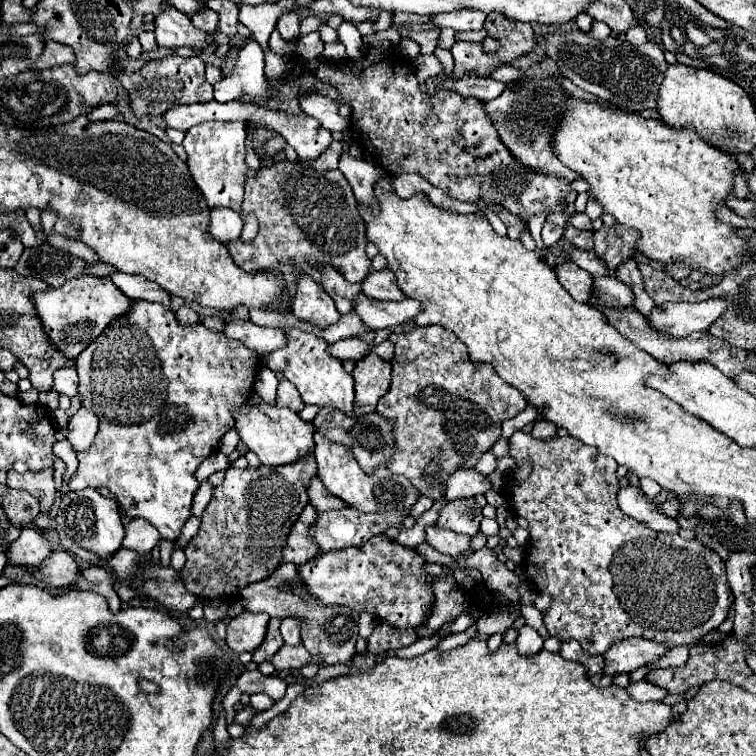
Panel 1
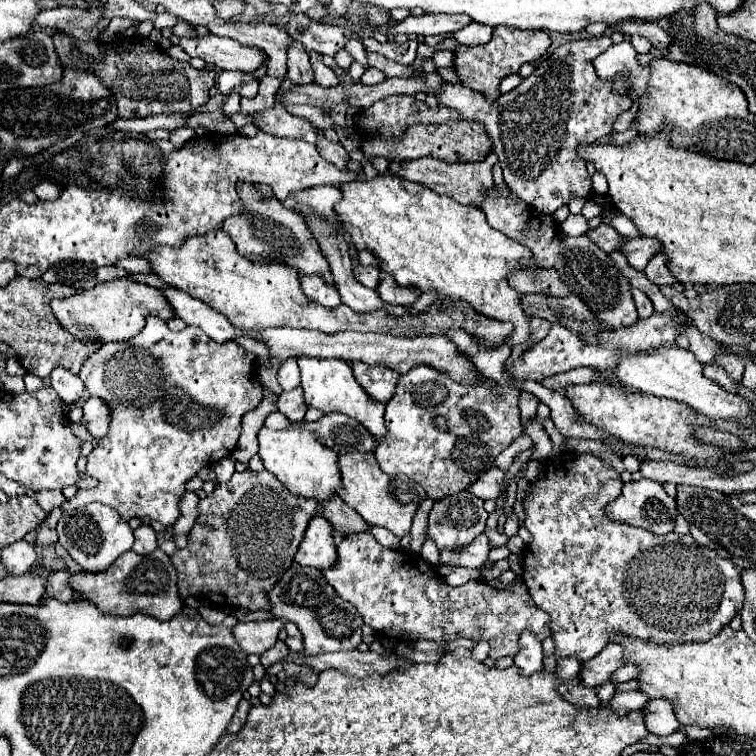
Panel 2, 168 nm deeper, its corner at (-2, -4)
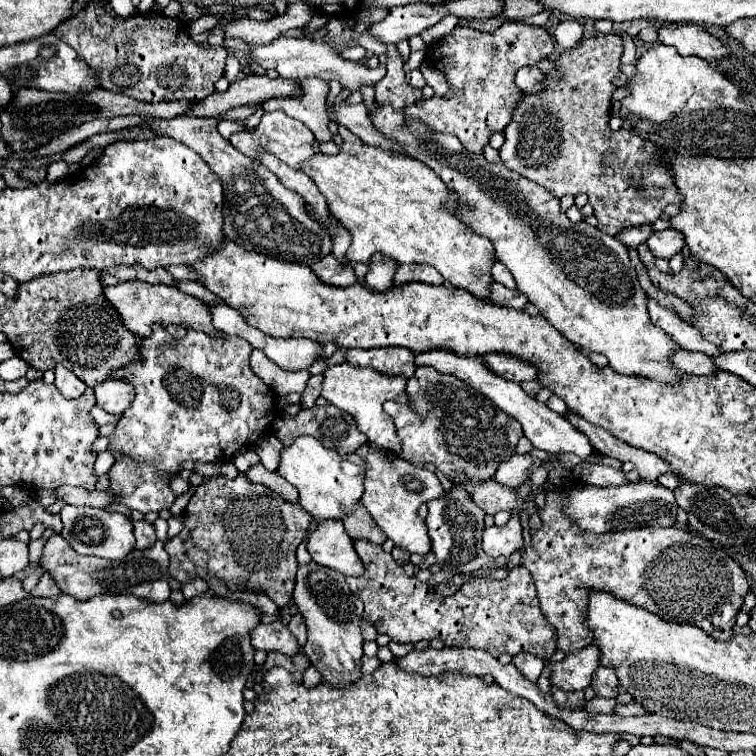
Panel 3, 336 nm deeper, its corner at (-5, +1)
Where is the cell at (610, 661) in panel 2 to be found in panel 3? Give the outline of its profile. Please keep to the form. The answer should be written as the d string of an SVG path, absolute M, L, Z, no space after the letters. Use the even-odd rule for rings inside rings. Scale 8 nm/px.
M587 645L581 651L565 655L563 661L547 663L551 669L551 687L559 687L563 691L583 691L591 683L593 671L597 665L599 649L595 645Z

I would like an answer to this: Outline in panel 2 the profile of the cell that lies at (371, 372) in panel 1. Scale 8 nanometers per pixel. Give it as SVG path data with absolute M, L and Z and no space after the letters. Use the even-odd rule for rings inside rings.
M354 362L352 370L358 384L374 402L388 402L394 396L398 372L386 366L366 366L362 362Z

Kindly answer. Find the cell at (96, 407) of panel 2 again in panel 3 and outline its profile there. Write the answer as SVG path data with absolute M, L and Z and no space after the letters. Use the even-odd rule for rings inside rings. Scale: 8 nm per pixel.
M107 379L95 387L97 405L103 407L107 413L125 413L135 399L135 389L131 383L123 379Z

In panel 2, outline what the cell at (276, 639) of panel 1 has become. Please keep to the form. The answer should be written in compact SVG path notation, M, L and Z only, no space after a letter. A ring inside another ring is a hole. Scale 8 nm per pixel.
M278 640L270 650L266 650L262 656L260 656L260 662L262 662L262 666L264 668L268 668L270 664L274 664L274 662L280 662L280 660L284 660L284 658L288 658L288 646L282 642L282 640Z

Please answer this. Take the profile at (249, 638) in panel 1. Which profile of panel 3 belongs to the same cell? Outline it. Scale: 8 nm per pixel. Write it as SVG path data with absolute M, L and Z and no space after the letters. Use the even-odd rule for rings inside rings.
M275 621L269 625L259 623L251 631L251 645L261 651L277 651L289 657L299 653L297 639L291 635L291 631L281 621Z

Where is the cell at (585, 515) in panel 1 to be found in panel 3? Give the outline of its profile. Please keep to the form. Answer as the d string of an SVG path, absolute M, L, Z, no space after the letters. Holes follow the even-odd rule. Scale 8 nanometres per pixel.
M549 493L545 507L539 511L543 527L531 535L531 543L525 547L521 557L521 565L531 573L533 583L537 587L537 599L543 609L543 615L557 629L559 649L565 653L575 653L591 643L591 629L585 627L585 605L591 589L609 591L633 605L641 605L649 609L665 621L691 623L703 629L709 637L717 641L733 639L735 615L743 605L745 595L749 593L749 583L745 571L713 541L693 535L681 527L651 527L647 531L627 531L627 533L603 533L593 535L577 529L561 513L561 495Z

